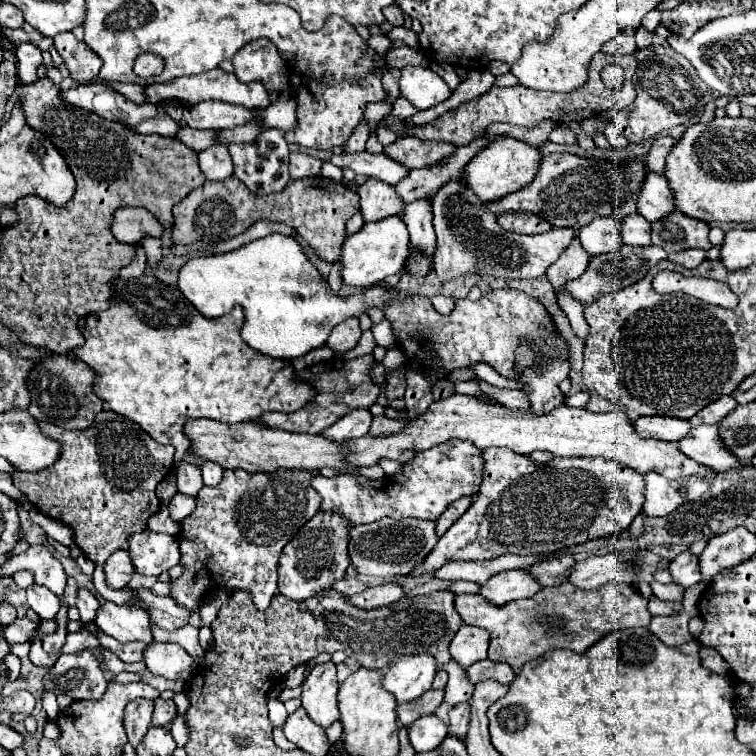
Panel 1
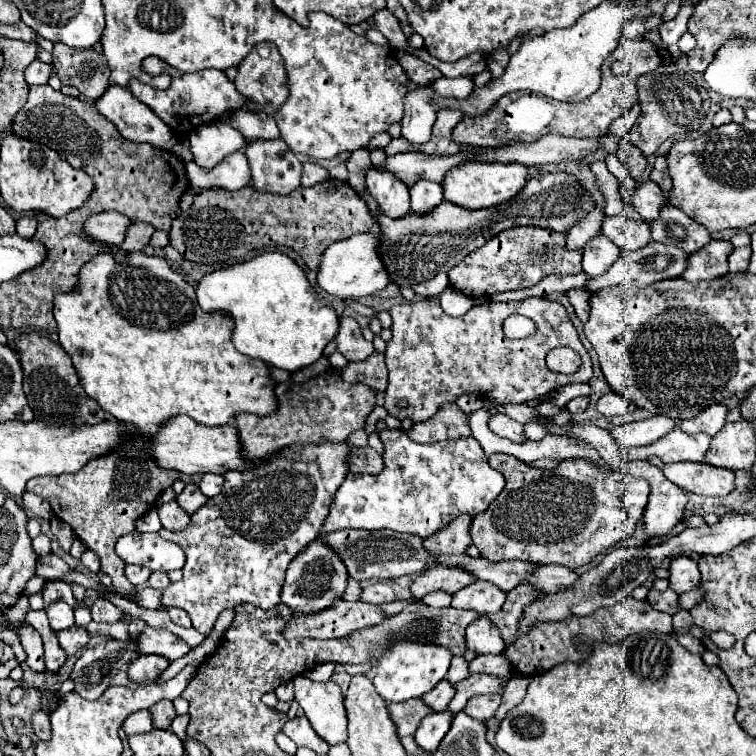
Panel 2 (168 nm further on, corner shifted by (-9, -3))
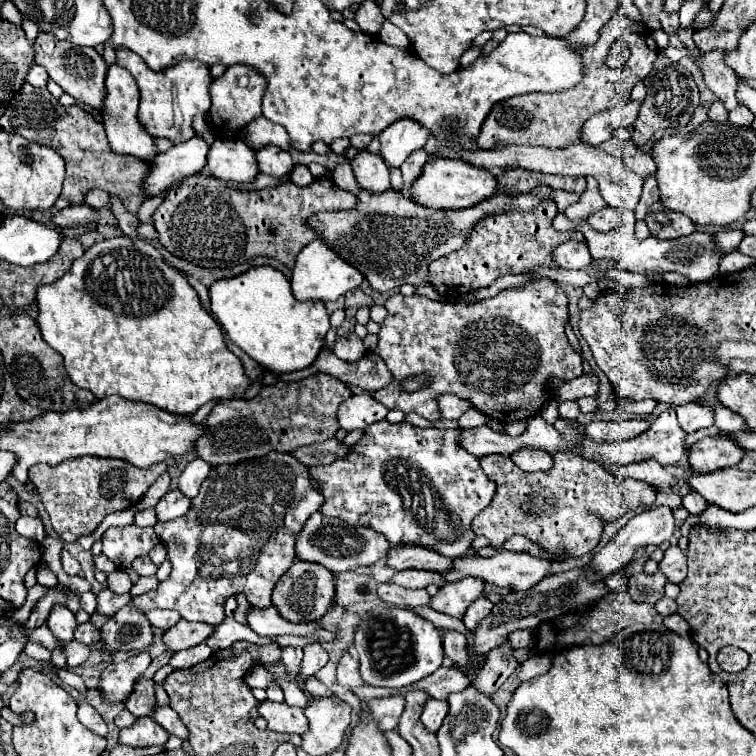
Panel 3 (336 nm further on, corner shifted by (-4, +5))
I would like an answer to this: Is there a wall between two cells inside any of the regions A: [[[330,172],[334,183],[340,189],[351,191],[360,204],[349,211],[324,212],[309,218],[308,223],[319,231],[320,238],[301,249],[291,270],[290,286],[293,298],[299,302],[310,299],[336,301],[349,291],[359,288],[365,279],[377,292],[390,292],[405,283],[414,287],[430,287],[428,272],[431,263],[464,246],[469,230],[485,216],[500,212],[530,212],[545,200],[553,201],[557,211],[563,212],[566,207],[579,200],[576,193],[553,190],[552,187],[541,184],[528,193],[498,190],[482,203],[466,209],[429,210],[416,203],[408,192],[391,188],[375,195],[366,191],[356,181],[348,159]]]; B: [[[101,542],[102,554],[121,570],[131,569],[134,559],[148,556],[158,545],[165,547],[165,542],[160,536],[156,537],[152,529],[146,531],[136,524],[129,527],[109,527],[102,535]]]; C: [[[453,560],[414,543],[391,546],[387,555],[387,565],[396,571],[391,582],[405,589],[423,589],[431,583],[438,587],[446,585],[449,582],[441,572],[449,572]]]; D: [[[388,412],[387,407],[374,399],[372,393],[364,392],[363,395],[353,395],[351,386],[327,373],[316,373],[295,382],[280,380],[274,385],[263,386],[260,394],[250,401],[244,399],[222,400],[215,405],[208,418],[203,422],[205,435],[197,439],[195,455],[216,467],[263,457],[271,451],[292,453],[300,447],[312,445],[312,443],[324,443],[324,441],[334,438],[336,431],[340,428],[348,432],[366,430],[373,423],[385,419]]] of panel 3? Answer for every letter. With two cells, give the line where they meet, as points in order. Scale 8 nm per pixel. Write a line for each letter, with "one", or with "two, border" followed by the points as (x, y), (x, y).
A: two, border (320, 238), (336, 253), (358, 269), (365, 278)
B: one
C: two, border (396, 572), (411, 568), (440, 572)
D: two, border (352, 395), (337, 409), (336, 417), (340, 427)

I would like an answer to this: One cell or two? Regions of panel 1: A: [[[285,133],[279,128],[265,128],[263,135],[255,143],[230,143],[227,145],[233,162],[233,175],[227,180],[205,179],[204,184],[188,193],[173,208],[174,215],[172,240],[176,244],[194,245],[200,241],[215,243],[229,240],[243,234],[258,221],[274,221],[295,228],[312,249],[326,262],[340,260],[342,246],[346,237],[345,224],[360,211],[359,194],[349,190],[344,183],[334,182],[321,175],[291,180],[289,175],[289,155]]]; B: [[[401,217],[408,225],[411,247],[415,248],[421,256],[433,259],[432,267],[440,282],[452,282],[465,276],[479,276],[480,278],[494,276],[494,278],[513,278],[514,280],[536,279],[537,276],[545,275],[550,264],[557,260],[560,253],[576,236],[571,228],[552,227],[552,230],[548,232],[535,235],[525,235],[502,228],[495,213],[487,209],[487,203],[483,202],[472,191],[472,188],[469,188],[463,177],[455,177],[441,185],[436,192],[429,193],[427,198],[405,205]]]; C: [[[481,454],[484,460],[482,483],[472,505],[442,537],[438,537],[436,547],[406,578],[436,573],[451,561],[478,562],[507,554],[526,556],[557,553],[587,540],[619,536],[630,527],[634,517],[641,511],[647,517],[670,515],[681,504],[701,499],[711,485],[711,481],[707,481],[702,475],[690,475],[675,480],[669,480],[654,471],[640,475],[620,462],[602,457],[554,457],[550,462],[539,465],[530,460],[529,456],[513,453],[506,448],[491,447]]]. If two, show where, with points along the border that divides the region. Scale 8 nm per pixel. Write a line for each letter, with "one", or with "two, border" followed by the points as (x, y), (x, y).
A: two, border (233, 175), (253, 193), (257, 194), (278, 192), (290, 179)
B: two, border (427, 198), (432, 210), (432, 227), (436, 238), (433, 258)
C: two, border (644, 475), (644, 493), (643, 510)

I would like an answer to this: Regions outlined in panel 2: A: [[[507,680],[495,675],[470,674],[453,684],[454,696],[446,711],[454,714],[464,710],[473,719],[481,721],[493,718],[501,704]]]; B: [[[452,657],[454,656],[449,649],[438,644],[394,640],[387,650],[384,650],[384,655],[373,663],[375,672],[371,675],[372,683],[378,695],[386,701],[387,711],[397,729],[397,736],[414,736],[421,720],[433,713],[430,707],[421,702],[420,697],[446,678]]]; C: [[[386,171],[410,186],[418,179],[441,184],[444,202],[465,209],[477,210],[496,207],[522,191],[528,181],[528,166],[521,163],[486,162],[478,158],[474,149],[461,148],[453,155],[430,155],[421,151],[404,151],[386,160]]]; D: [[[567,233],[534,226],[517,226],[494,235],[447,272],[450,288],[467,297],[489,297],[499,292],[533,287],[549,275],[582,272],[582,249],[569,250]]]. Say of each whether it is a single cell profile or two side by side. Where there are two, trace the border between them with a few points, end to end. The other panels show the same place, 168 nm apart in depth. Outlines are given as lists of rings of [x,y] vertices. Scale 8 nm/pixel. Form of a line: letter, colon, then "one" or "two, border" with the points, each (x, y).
A: two, border (502, 689), (493, 693), (475, 695), (466, 704), (464, 709)
B: two, border (419, 698), (402, 701), (386, 702)
C: two, border (478, 158), (453, 166), (442, 177), (440, 182)
D: one

